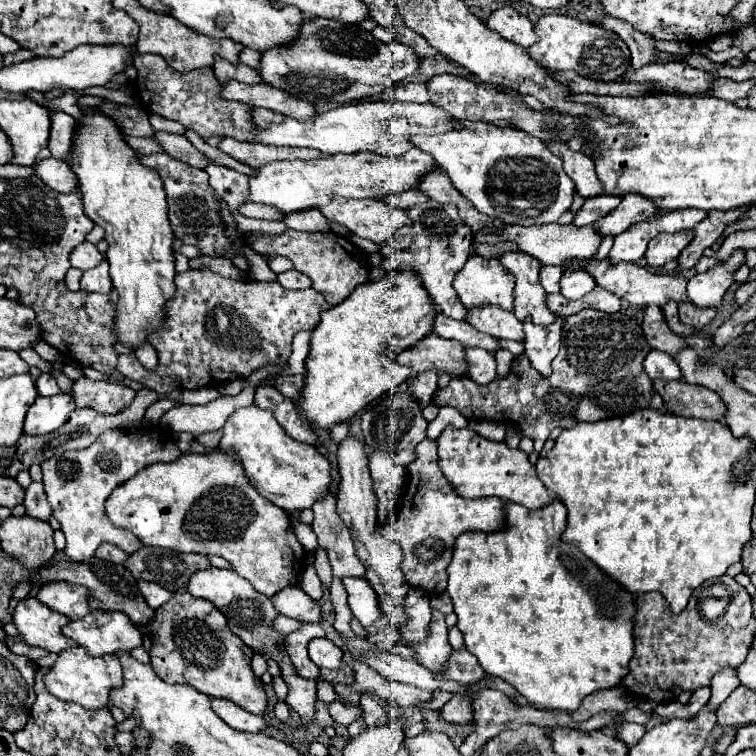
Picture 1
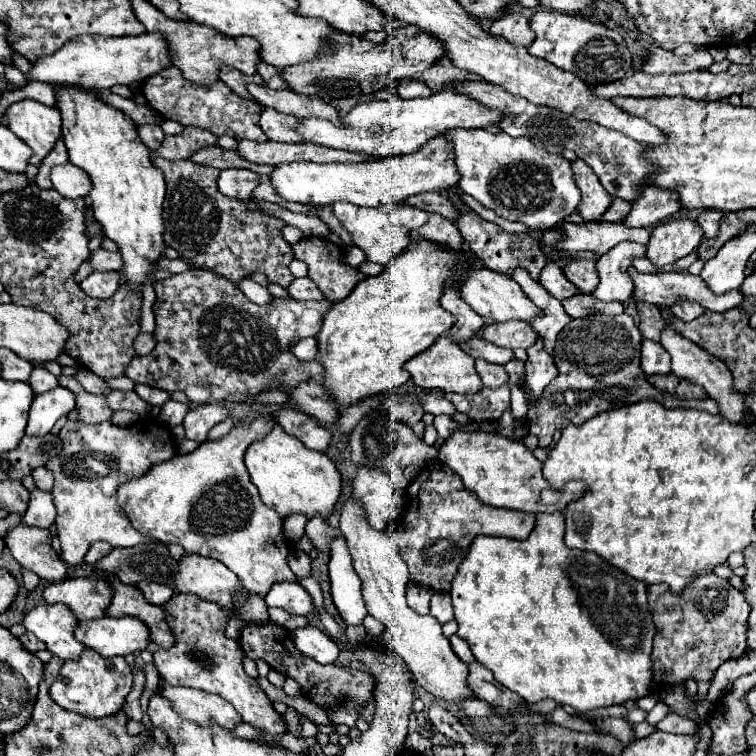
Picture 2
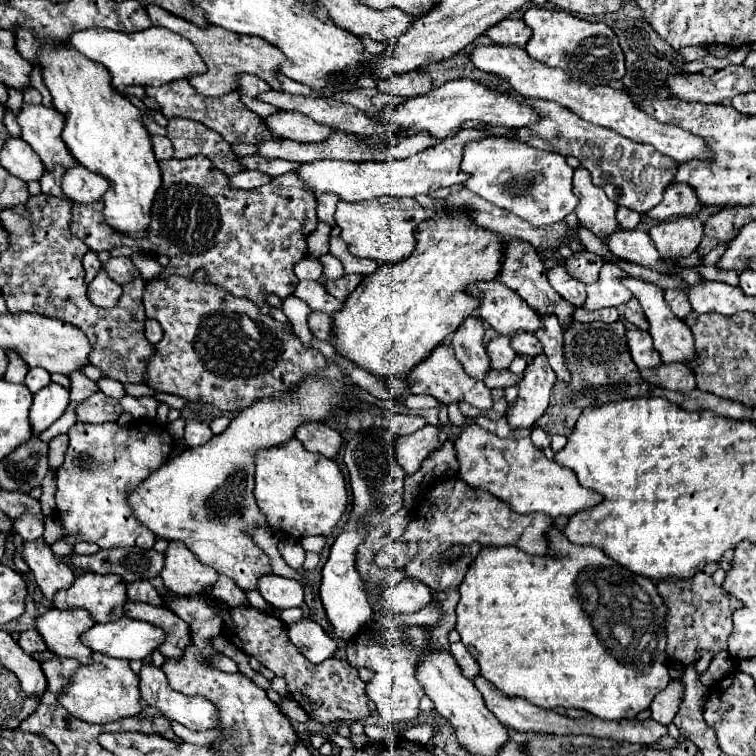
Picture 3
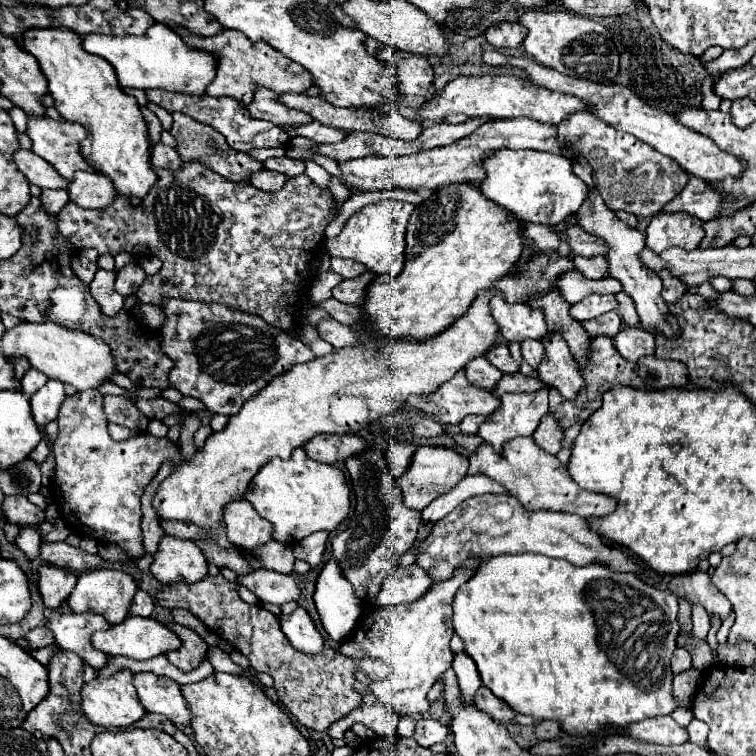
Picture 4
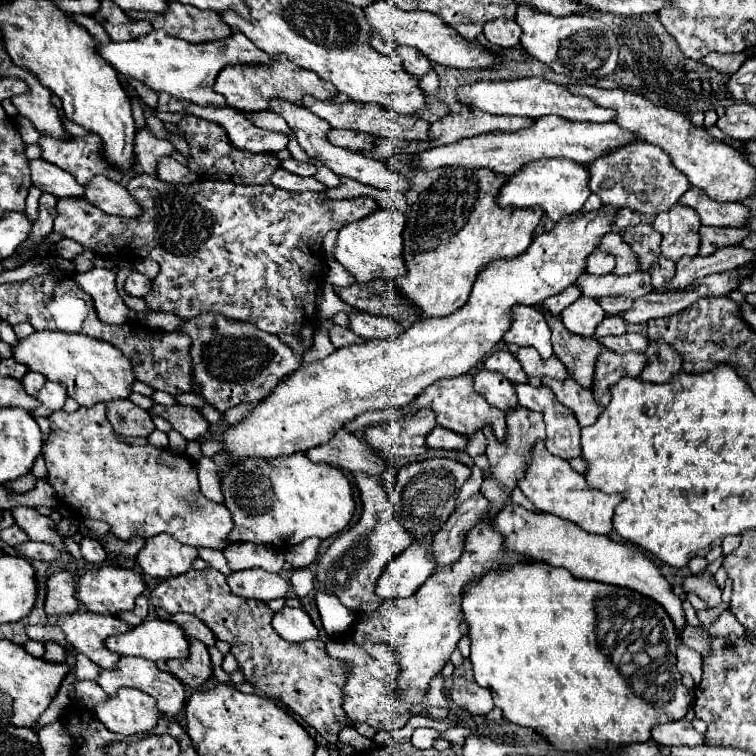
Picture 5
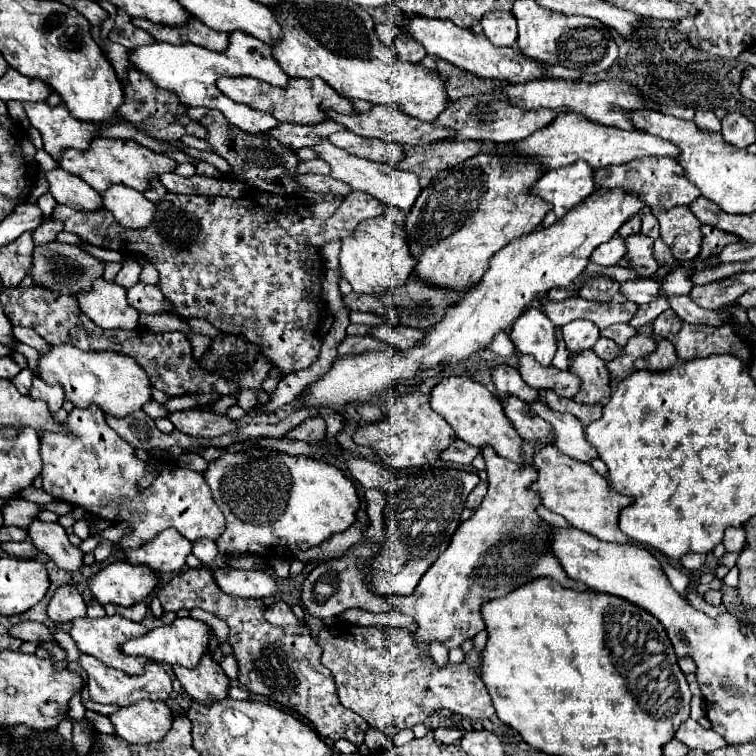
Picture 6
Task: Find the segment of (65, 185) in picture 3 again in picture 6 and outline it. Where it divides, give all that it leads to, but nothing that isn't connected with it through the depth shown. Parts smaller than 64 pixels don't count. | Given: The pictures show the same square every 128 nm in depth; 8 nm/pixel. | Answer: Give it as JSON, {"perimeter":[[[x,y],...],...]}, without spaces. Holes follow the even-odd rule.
{"perimeter":[[[122,184],[108,186],[108,190],[102,192],[102,200],[104,208],[126,228],[144,228],[154,216],[154,204],[146,200],[142,192]]]}

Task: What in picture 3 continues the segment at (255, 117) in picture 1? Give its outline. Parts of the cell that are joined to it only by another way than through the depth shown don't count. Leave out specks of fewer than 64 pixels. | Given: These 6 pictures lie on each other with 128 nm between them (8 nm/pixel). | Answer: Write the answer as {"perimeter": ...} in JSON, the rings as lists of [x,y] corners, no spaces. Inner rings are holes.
{"perimeter":[[[284,110],[266,116],[264,122],[276,138],[290,138],[294,142],[322,142],[334,132],[328,126],[322,126],[298,112]]]}

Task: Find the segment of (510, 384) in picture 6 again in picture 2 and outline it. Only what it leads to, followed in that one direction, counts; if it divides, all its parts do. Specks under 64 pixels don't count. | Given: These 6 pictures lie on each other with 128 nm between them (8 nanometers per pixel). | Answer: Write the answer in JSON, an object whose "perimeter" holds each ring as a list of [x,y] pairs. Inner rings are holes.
{"perimeter":[[[472,336],[472,338],[468,338],[466,342],[460,342],[460,346],[466,346],[466,348],[468,348],[466,352],[468,352],[470,356],[474,356],[474,358],[484,358],[484,360],[488,360],[488,362],[492,362],[492,364],[506,364],[508,360],[514,358],[512,350],[500,348],[500,346],[488,342],[488,340],[480,338],[480,336]]]}

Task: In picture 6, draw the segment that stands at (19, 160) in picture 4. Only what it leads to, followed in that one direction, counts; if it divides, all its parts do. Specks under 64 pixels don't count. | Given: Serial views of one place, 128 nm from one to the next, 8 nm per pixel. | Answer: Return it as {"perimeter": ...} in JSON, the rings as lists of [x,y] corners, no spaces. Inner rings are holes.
{"perimeter":[[[54,168],[54,170],[38,170],[38,178],[48,182],[48,192],[56,198],[56,202],[72,206],[72,208],[82,208],[82,210],[96,210],[102,206],[100,194],[90,188],[86,182],[82,182],[78,176]]]}

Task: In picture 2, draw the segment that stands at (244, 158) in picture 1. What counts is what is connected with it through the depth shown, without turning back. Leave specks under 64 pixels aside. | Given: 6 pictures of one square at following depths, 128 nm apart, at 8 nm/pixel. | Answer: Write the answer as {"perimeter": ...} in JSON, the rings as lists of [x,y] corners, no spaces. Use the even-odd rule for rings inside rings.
{"perimeter":[[[240,140],[236,152],[254,164],[270,164],[276,166],[280,162],[296,162],[296,160],[308,160],[308,162],[362,162],[372,160],[372,156],[356,154],[356,152],[340,152],[330,148],[318,148],[314,144],[282,144],[266,140],[262,144],[252,140]]]}

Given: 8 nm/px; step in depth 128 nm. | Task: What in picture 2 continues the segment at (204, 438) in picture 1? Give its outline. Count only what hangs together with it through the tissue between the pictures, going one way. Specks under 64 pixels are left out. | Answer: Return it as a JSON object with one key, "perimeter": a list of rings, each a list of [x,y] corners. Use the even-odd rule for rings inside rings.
{"perimeter":[[[228,418],[228,420],[220,422],[220,424],[216,424],[216,426],[208,432],[208,440],[220,440],[220,438],[224,438],[232,428],[234,428],[232,418]]]}

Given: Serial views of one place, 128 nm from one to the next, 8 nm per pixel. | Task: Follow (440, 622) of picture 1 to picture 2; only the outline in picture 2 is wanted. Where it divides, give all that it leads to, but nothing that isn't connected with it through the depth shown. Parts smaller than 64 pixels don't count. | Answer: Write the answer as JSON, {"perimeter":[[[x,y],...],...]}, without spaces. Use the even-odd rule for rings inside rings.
{"perimeter":[[[350,496],[340,510],[340,532],[346,538],[348,550],[352,554],[352,566],[362,580],[362,592],[368,612],[384,622],[384,638],[388,646],[408,664],[416,682],[432,692],[436,698],[460,702],[464,694],[472,694],[466,688],[468,666],[452,652],[450,640],[442,632],[442,624],[434,616],[420,616],[406,604],[406,586],[408,586],[408,568],[400,556],[400,548],[386,532],[374,530],[366,516],[364,506]]]}

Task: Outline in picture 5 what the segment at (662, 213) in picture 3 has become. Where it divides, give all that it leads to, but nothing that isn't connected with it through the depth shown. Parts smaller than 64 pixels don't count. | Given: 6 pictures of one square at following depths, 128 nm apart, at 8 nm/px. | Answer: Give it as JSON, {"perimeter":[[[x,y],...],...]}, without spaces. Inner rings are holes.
{"perimeter":[[[690,186],[688,192],[678,200],[684,206],[694,208],[706,226],[746,226],[748,208],[740,202],[716,202],[700,188]]]}

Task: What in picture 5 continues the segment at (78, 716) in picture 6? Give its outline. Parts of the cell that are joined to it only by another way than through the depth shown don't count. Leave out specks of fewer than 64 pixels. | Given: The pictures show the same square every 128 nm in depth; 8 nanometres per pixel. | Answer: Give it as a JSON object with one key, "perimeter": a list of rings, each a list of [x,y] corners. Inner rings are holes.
{"perimeter":[[[76,654],[75,681],[94,680],[99,676],[100,667],[90,661],[84,654]]]}

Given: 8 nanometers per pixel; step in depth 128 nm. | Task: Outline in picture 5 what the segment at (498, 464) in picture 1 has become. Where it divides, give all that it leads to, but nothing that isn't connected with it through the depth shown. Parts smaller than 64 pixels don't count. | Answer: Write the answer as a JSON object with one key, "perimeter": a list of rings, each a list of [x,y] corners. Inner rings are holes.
{"perimeter":[[[536,442],[530,450],[530,462],[524,472],[524,478],[518,482],[524,496],[542,512],[556,514],[566,518],[592,534],[610,534],[614,508],[622,502],[622,494],[604,494],[600,490],[588,488],[584,476],[574,472],[570,464],[544,448],[544,442]],[[477,466],[472,468],[472,476],[462,486],[458,496],[458,504],[456,504],[456,509],[460,504],[464,504],[470,496],[480,491],[481,484],[483,482],[483,472]]]}

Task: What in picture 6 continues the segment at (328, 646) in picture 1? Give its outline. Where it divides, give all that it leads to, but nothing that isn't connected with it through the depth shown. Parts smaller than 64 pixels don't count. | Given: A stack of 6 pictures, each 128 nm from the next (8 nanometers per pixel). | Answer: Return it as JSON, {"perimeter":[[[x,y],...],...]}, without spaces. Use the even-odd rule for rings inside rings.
{"perimeter":[[[276,602],[274,606],[270,606],[266,610],[264,616],[272,626],[280,626],[280,628],[284,628],[284,626],[308,626],[304,620],[294,616],[292,608],[286,602]]]}

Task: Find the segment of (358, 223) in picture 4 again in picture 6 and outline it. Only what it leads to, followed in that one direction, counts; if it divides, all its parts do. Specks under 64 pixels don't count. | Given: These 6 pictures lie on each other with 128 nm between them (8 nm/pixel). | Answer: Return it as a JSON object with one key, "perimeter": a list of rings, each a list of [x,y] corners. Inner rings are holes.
{"perimeter":[[[384,216],[368,220],[356,228],[354,236],[342,240],[340,252],[340,272],[342,278],[352,284],[358,294],[378,296],[388,288],[396,288],[410,278],[414,260],[408,252],[408,241],[404,228],[390,224]]]}

